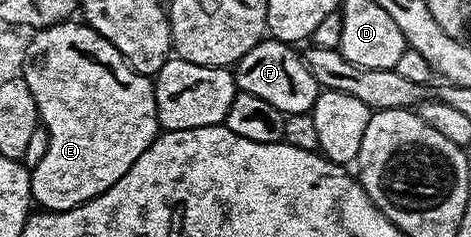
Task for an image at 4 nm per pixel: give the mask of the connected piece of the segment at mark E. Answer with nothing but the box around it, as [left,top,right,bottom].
[21,18,160,212]

